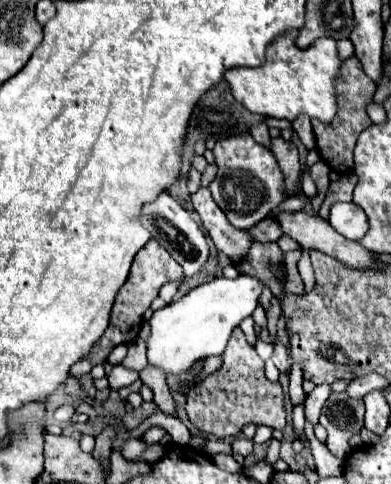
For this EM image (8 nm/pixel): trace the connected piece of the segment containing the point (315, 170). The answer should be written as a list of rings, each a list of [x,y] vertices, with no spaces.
[[[319,160],[317,164],[311,166],[311,178],[313,178],[315,184],[317,184],[317,196],[311,200],[313,212],[317,212],[319,206],[321,206],[321,202],[325,200],[325,194],[327,194],[327,186],[329,186],[329,166],[327,166],[323,160]]]

